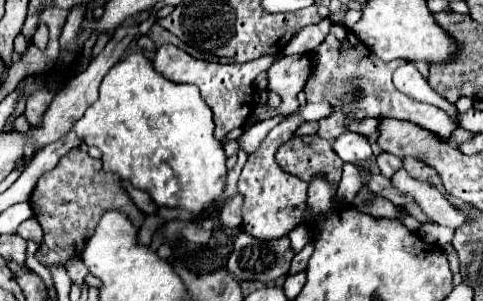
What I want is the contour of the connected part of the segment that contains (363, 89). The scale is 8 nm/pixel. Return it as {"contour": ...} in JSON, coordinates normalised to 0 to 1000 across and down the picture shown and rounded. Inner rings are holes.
{"contour":[[[687,76],[675,130],[646,169],[646,243],[629,282],[634,336],[638,342],[663,342],[679,336],[687,349],[687,375],[671,395],[663,395],[658,449],[675,468],[696,468],[708,442],[720,435],[720,402],[729,395],[754,395],[754,389],[816,389],[816,395],[841,395],[861,415],[874,415],[878,429],[890,429],[894,442],[907,442],[915,462],[932,462],[936,429],[944,422],[940,402],[907,355],[857,336],[828,309],[812,276],[812,243],[828,216],[845,216],[849,203],[783,203],[774,176],[762,169],[762,156],[737,130],[737,116],[700,76]]]}

